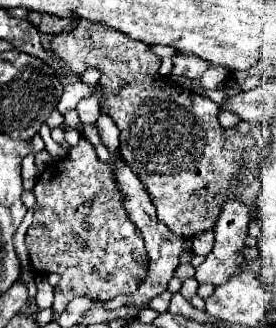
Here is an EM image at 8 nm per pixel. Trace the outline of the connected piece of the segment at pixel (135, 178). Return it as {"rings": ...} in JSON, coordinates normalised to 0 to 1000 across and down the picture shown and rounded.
{"rings":[[[351,442],[344,460],[351,460],[351,479],[409,515],[409,534],[417,534],[417,552],[424,552],[424,576],[446,595],[446,631],[453,631],[467,668],[504,692],[504,704],[518,710],[518,729],[525,729],[525,759],[540,771],[540,832],[511,857],[511,875],[482,893],[482,912],[475,912],[482,930],[496,930],[496,936],[518,942],[540,912],[554,912],[562,899],[576,899],[576,893],[591,893],[605,881],[605,863],[627,845],[634,814],[649,808],[649,771],[670,765],[670,759],[692,759],[692,729],[656,729],[656,723],[627,716],[569,668],[569,643],[562,643],[562,625],[554,625],[547,595],[525,576],[525,558],[504,546],[504,534],[482,527],[482,515],[467,515],[467,503],[453,497],[453,485],[431,473],[431,460],[409,466],[380,442]]]}

